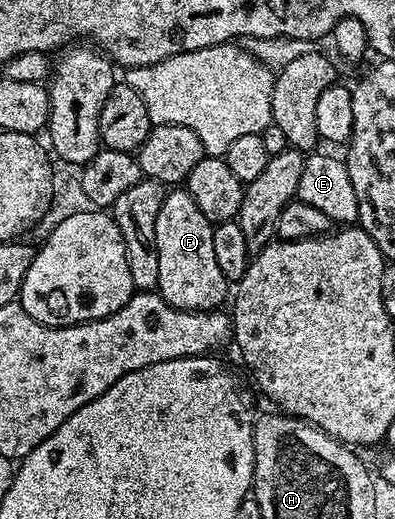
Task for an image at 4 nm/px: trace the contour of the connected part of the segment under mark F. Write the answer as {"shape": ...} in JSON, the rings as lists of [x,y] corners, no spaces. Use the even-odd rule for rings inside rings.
{"shape":[[[171,188],[167,190],[165,200],[161,204],[161,212],[157,212],[157,264],[161,267],[161,276],[159,277],[159,285],[157,292],[167,301],[170,306],[178,310],[213,310],[222,307],[223,301],[228,301],[229,284],[225,280],[225,276],[221,276],[221,267],[217,265],[217,255],[213,252],[213,232],[215,226],[205,216],[205,212],[201,212],[201,208],[197,208],[197,200],[193,200],[193,196],[185,188]]]}

